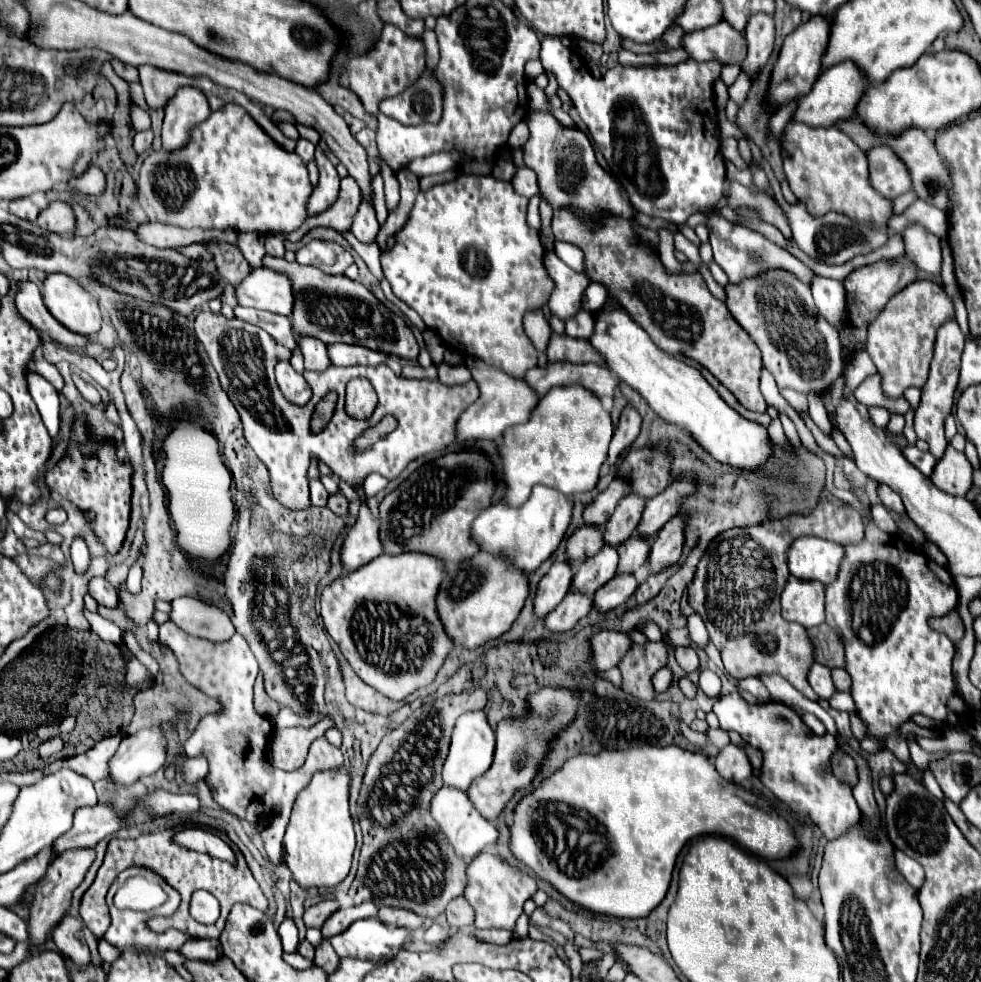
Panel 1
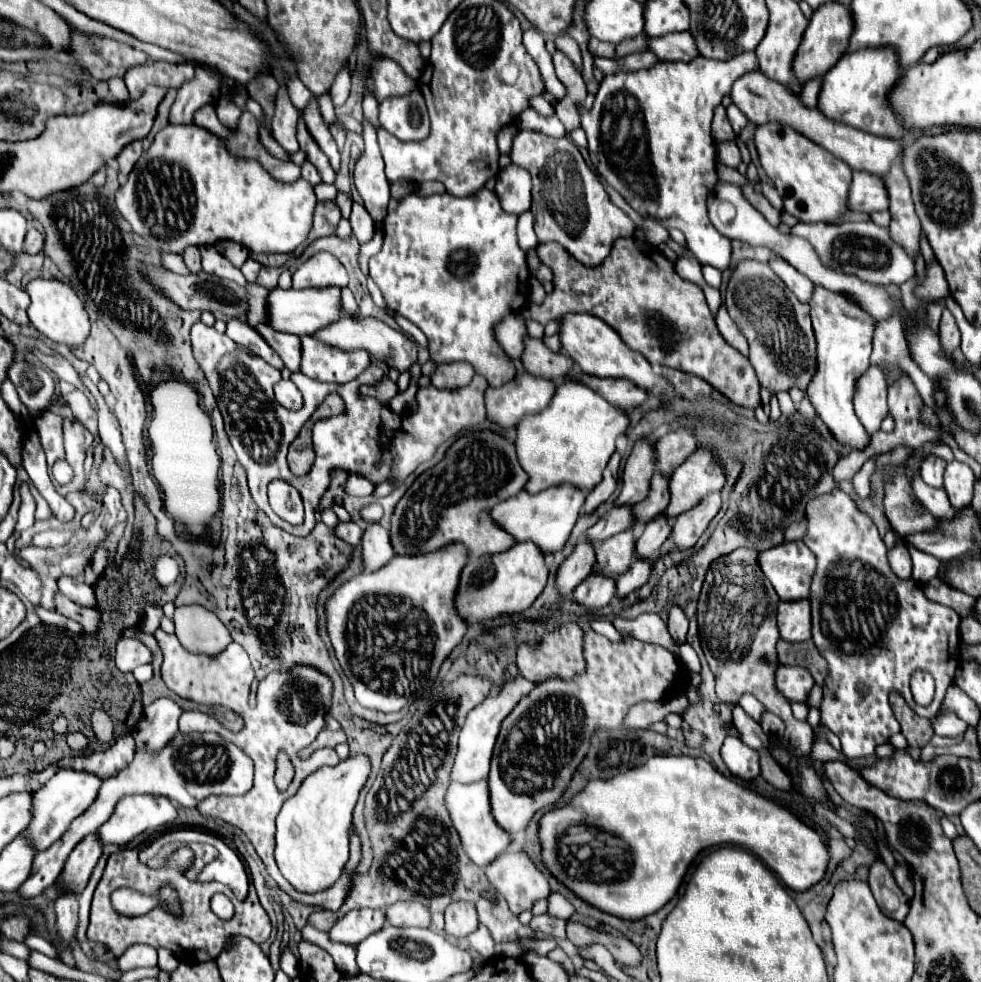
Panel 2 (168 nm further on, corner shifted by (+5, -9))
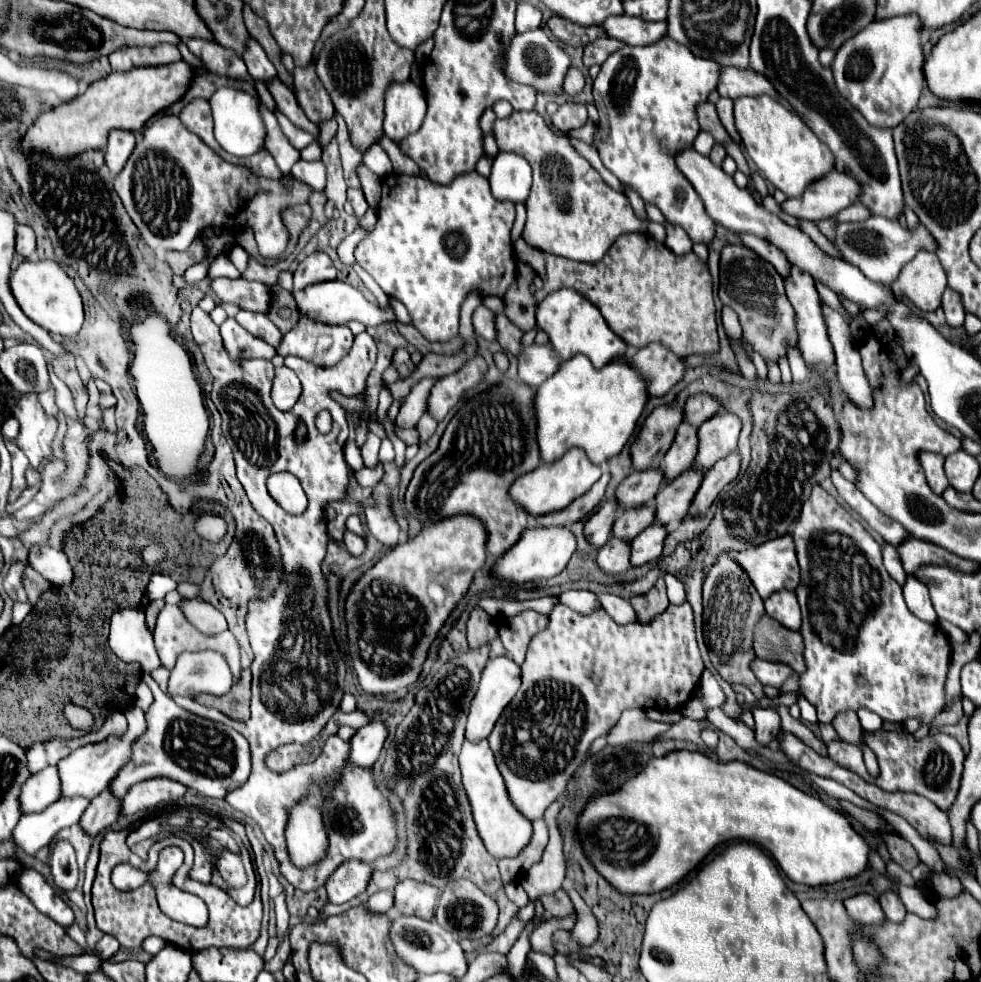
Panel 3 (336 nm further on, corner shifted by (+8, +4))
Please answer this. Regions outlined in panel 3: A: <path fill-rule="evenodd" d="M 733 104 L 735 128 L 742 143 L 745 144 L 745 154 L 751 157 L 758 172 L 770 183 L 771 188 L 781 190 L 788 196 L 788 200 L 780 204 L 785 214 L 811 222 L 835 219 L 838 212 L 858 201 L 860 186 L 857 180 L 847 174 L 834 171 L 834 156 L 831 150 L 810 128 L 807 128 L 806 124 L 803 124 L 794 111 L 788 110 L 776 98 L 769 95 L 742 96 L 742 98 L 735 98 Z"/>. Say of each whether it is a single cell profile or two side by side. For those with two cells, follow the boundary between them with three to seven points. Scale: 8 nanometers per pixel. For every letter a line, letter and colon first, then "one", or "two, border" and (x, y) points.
A: two, border (833, 171), (829, 171), (813, 182), (801, 195), (788, 198)

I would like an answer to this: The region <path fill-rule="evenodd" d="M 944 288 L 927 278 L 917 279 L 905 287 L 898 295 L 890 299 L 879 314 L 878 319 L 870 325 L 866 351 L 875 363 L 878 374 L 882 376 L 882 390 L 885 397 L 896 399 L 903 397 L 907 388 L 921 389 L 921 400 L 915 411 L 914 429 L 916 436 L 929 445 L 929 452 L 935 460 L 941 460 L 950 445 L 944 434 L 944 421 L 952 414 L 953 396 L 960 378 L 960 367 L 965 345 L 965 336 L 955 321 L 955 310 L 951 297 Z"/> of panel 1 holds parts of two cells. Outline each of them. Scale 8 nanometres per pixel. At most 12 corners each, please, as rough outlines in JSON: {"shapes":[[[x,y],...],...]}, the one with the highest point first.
{"shapes":[[[927,278],[890,299],[866,351],[885,397],[927,382],[952,299]],[[952,317],[937,331],[915,411],[916,436],[941,460],[950,445],[965,336]]]}

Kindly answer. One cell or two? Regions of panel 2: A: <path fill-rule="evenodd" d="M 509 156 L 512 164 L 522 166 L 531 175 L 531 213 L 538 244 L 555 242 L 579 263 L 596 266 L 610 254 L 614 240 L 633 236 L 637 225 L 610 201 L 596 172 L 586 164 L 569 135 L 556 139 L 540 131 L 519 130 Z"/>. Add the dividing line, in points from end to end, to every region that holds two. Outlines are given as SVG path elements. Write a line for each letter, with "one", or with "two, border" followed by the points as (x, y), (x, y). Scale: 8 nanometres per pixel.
A: one

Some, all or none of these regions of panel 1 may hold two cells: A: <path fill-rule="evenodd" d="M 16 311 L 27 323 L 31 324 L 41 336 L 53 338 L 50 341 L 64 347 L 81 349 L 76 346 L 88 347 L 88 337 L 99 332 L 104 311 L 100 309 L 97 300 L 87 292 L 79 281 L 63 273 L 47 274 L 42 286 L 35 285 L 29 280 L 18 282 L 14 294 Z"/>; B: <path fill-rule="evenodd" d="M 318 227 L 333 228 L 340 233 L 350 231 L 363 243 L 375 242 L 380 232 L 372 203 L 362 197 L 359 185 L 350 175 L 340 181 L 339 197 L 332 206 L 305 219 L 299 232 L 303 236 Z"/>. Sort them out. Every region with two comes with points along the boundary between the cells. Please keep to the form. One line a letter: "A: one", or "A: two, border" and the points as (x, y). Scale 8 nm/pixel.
A: two, border (41, 287), (41, 303), (46, 309), (68, 330), (87, 337)
B: two, border (362, 197), (352, 218), (350, 230)

